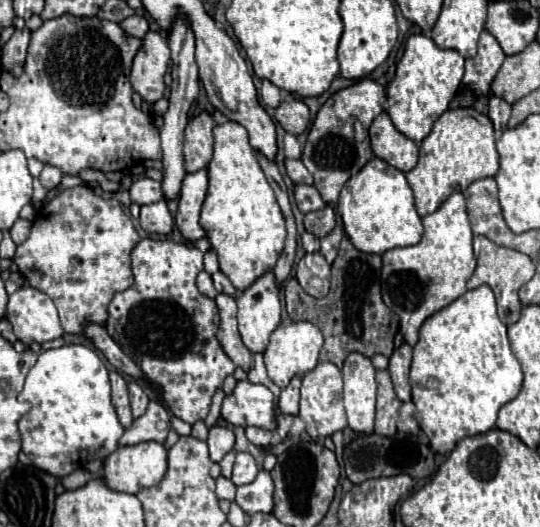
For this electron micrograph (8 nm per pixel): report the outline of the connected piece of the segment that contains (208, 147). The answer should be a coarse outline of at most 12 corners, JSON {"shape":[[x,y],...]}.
{"shape":[[193,116],[185,128],[187,172],[213,156],[215,120]]}

